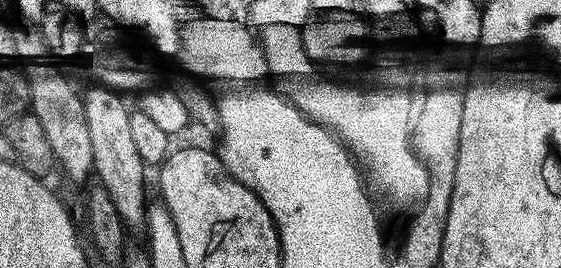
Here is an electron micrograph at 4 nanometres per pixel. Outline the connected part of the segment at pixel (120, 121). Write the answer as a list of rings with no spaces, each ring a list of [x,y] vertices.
[[[97,84],[94,90],[84,91],[83,112],[87,116],[87,128],[91,135],[91,156],[93,174],[96,181],[111,196],[115,212],[126,227],[141,226],[145,220],[145,173],[147,167],[135,149],[135,139],[131,132],[131,107],[124,102],[122,95],[110,90],[104,84]]]

